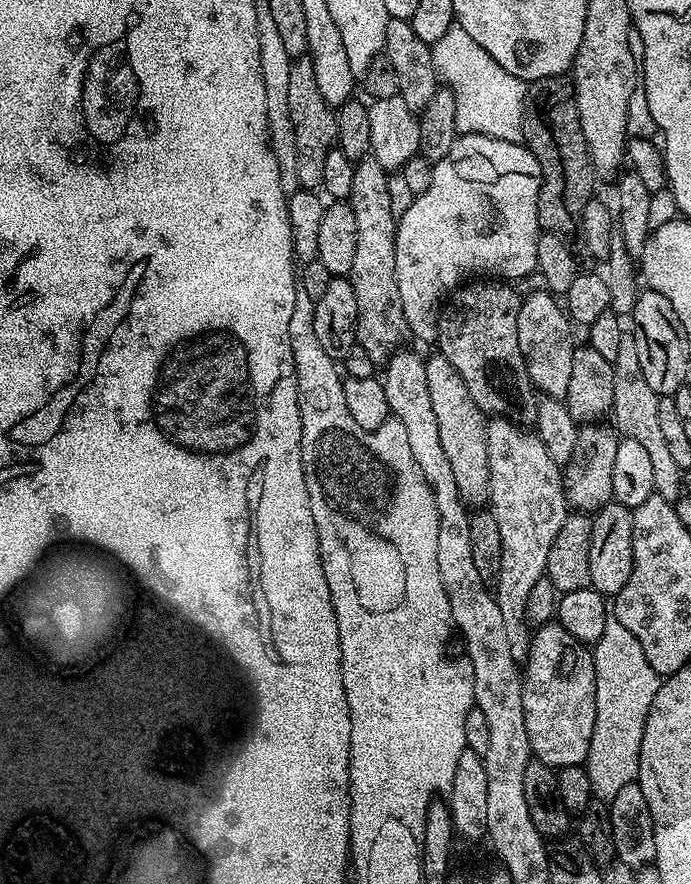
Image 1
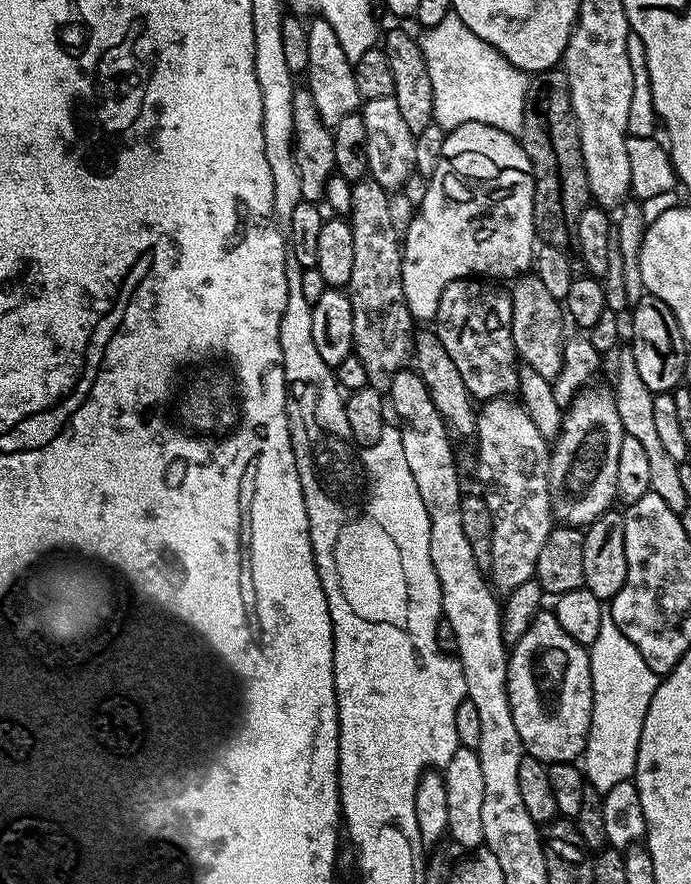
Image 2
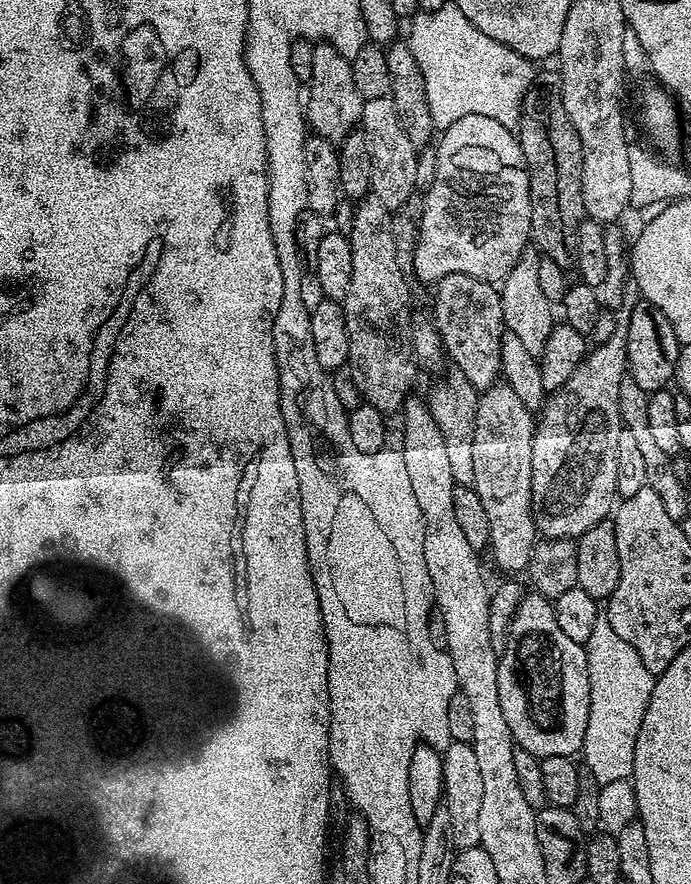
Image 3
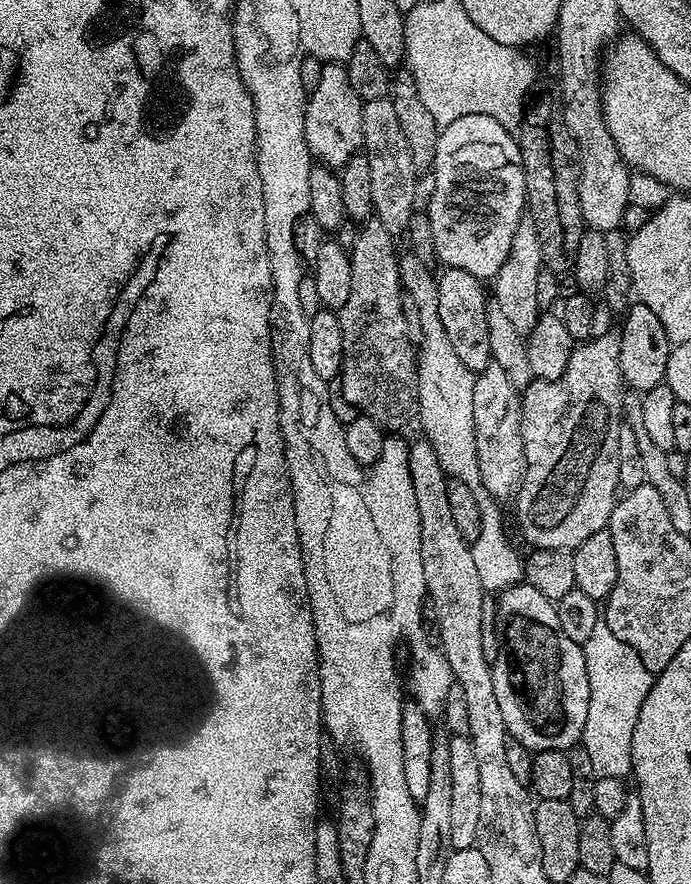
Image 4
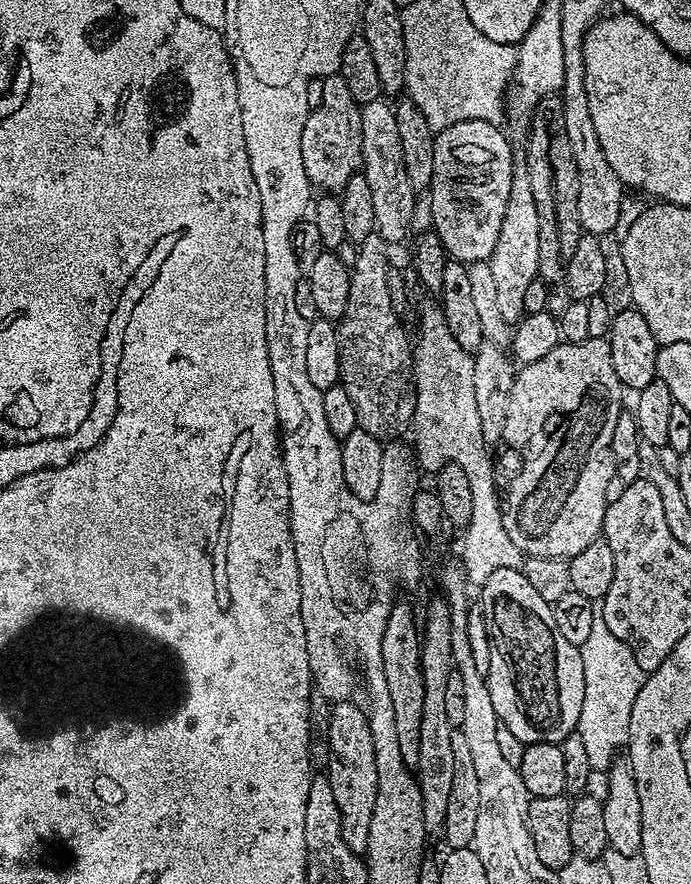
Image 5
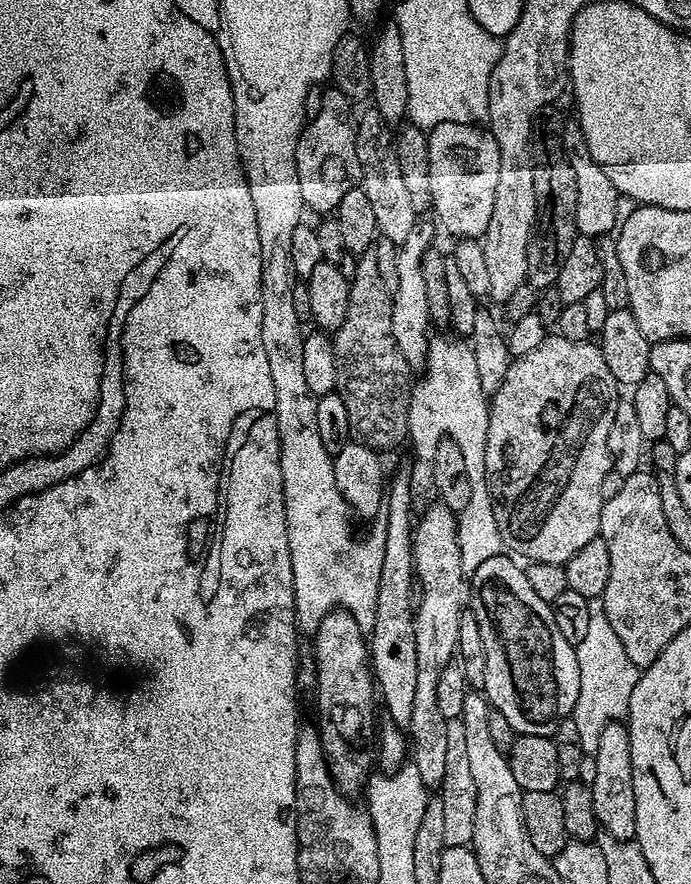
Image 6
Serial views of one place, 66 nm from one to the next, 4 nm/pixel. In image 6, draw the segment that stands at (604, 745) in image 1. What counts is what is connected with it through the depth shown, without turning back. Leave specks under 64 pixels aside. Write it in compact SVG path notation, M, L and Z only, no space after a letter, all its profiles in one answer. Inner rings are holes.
M603 599L590 600L588 605L590 619L586 634L582 642L574 645L578 658L578 702L574 702L570 719L574 726L578 726L578 738L584 753L594 754L598 750L602 730L627 717L630 694L634 694L634 686L638 686L642 669L630 662L618 633L614 626L610 626L610 618L606 618Z

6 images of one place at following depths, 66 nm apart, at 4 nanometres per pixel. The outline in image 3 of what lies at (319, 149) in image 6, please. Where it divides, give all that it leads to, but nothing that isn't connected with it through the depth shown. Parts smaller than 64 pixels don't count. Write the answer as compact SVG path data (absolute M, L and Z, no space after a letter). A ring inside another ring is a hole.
M320 42L312 50L312 82L306 92L306 124L315 135L333 142L343 142L351 132L357 131L360 115L364 109L364 99L354 86L354 70L352 61L345 58L339 50L330 43Z

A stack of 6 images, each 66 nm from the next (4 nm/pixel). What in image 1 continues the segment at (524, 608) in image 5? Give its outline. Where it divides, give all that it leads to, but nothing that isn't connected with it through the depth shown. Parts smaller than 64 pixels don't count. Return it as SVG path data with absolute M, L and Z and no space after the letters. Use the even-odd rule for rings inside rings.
M559 622L541 624L531 633L526 663L522 668L522 710L526 718L526 734L530 738L535 759L557 770L575 764L583 765L587 761L590 738L594 734L596 671L592 652L566 634Z

